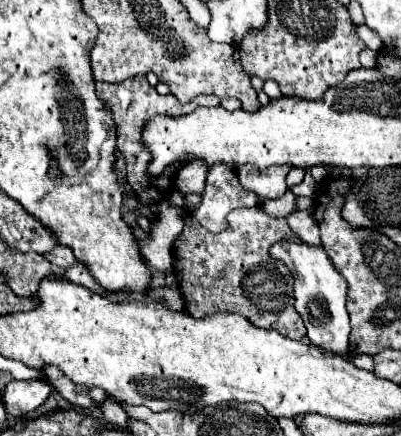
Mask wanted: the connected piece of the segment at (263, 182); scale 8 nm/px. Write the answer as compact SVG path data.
M274 165L266 171L254 171L254 167L238 167L238 179L244 189L254 191L260 199L278 199L286 189L286 175L292 166Z

